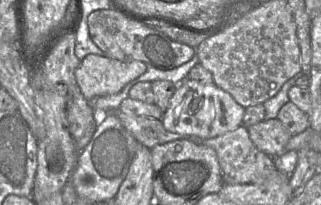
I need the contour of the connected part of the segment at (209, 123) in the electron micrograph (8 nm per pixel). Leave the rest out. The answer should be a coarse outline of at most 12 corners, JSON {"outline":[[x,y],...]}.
{"outline":[[187,79],[162,116],[168,131],[210,139],[246,108],[214,82]]}

